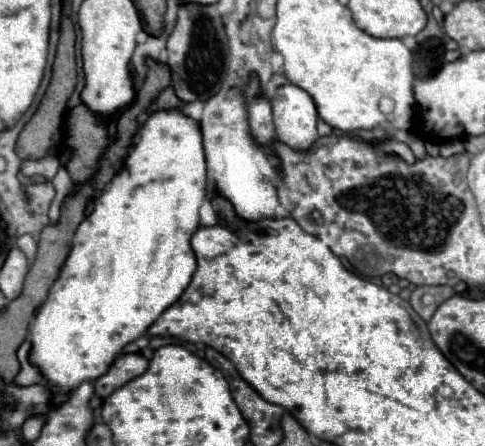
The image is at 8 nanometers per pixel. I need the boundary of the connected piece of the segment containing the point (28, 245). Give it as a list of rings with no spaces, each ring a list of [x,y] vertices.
[[[24,234],[16,240],[16,246],[20,246],[20,250],[24,250],[26,258],[32,262],[34,256],[36,256],[36,240],[30,236],[30,234]]]

